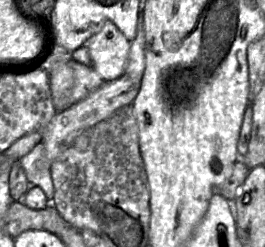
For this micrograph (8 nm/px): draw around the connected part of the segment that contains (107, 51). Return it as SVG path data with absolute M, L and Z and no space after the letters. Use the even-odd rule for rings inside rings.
M107 20L84 46L88 49L91 65L104 82L125 74L130 42L112 21Z

